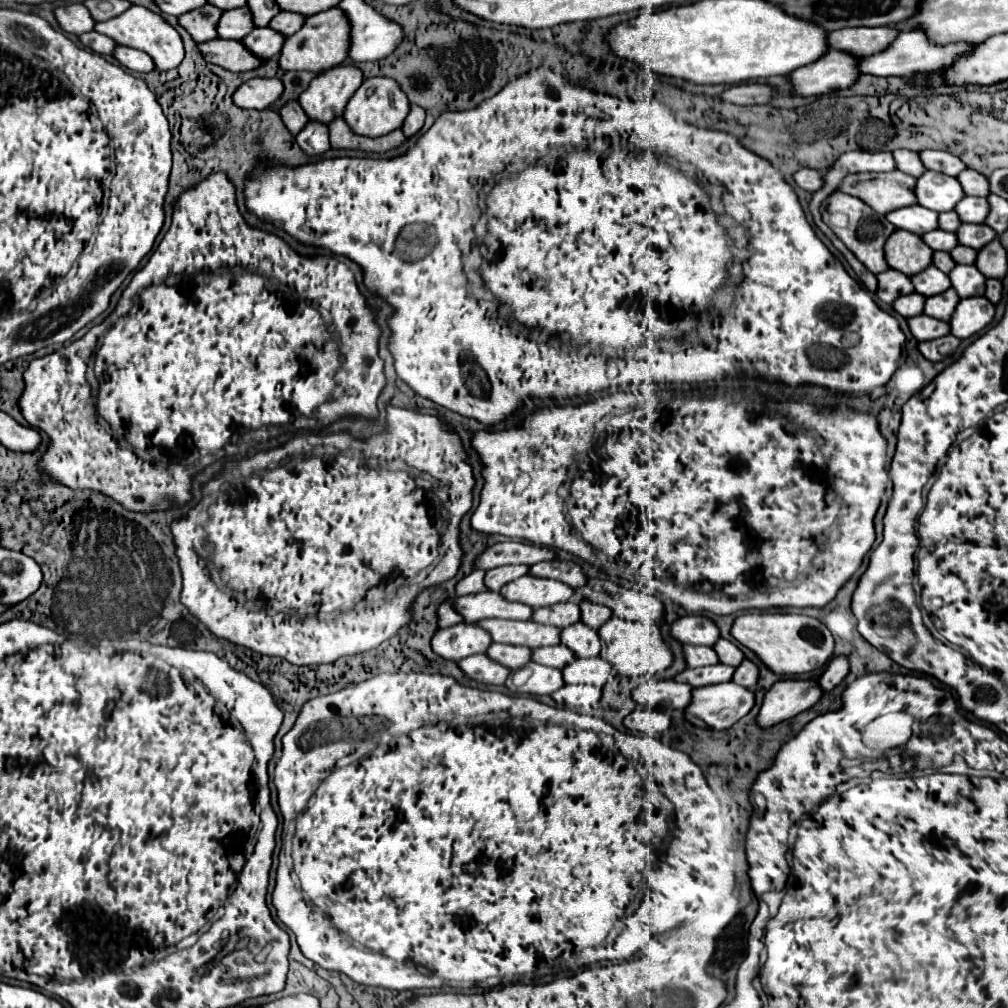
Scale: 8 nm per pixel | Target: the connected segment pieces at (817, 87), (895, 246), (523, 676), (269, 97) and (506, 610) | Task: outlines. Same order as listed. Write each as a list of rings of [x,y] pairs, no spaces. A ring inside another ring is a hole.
[[[830,49],[824,57],[820,57],[820,61],[804,65],[788,75],[790,95],[814,97],[828,91],[848,89],[860,75],[856,63],[858,57]]]
[[[896,229],[888,237],[884,245],[884,253],[886,253],[890,269],[896,269],[910,277],[924,271],[932,263],[934,251],[918,235]]]
[[[534,661],[528,663],[528,667],[532,669],[532,673],[517,673],[517,687],[510,683],[510,676],[506,680],[506,687],[512,693],[524,693],[524,695],[550,695],[554,691],[558,691],[564,681],[562,681],[562,673],[558,669],[546,667],[546,665],[538,665]]]
[[[250,79],[244,85],[236,89],[236,95],[232,95],[232,101],[240,109],[266,109],[270,107],[280,95],[284,87],[278,79]]]
[[[494,591],[452,597],[452,607],[464,617],[464,621],[470,621],[470,623],[490,619],[490,617],[528,621],[532,615],[532,609],[528,605],[510,603],[500,593],[494,593]]]

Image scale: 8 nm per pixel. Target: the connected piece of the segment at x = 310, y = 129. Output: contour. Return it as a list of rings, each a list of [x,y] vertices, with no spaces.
[[[308,121],[308,125],[300,131],[300,135],[296,135],[296,141],[308,157],[320,157],[330,149],[328,127],[314,121]]]

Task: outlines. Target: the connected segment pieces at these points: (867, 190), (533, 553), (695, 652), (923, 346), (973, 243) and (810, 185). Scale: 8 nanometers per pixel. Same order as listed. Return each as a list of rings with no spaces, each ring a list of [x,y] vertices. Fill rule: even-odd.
[[[888,171],[888,173],[848,175],[838,185],[838,189],[862,199],[876,213],[886,215],[894,209],[916,203],[914,185],[916,185],[914,177],[910,177],[902,171]]]
[[[504,541],[484,549],[476,557],[476,569],[488,571],[502,565],[534,565],[550,559],[554,559],[554,553],[546,547],[536,547],[522,541]]]
[[[684,645],[684,659],[690,669],[718,663],[716,651],[712,647],[696,647],[696,645]]]
[[[946,335],[946,337],[940,337],[940,339],[932,339],[932,341],[918,343],[918,351],[928,361],[942,361],[944,357],[948,357],[958,347],[958,343],[960,341],[954,335]]]
[[[966,223],[966,225],[960,225],[960,229],[956,229],[956,237],[958,237],[958,243],[960,245],[972,247],[972,249],[982,249],[992,239],[996,239],[996,231],[990,229],[984,223],[982,225]]]
[[[800,169],[794,173],[794,183],[804,191],[818,191],[822,187],[822,173],[814,169]]]

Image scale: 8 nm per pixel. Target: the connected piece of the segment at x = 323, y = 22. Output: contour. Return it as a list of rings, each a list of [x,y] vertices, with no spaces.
[[[336,7],[306,17],[302,29],[296,31],[292,37],[284,39],[284,49],[280,49],[278,67],[282,71],[326,71],[340,65],[342,61],[346,61],[348,29],[350,27],[344,13]]]

